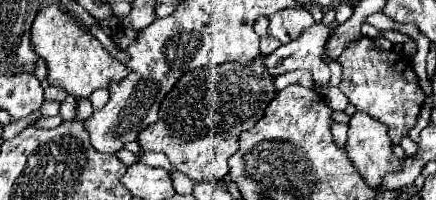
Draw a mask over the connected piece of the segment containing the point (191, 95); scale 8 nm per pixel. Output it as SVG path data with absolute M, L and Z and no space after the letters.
M264 57L254 61L228 61L188 71L160 105L160 121L138 135L146 151L162 151L170 163L194 181L220 181L228 173L228 157L236 153L244 129L252 129L276 97L274 77L268 73Z

